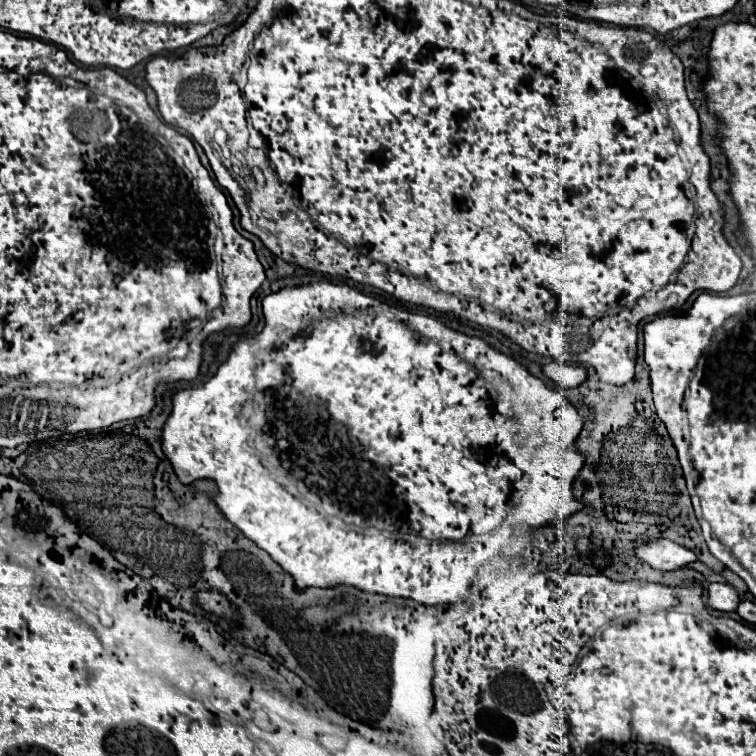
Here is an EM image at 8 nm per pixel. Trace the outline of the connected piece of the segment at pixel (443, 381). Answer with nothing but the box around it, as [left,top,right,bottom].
[162,281,584,604]

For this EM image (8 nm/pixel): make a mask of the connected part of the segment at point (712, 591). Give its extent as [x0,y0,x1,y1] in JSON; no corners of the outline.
[708,584,740,612]

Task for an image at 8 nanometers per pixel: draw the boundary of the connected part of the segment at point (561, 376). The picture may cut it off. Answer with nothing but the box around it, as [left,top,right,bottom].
[542,360,586,388]

